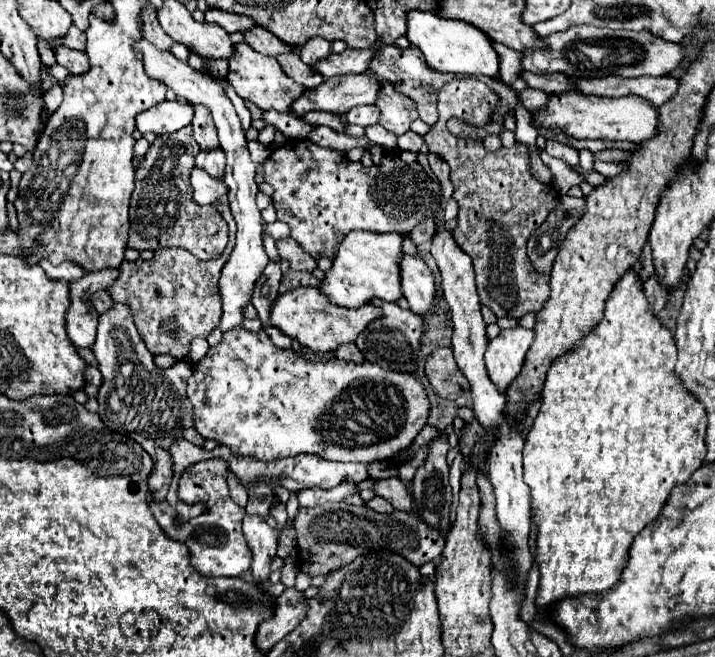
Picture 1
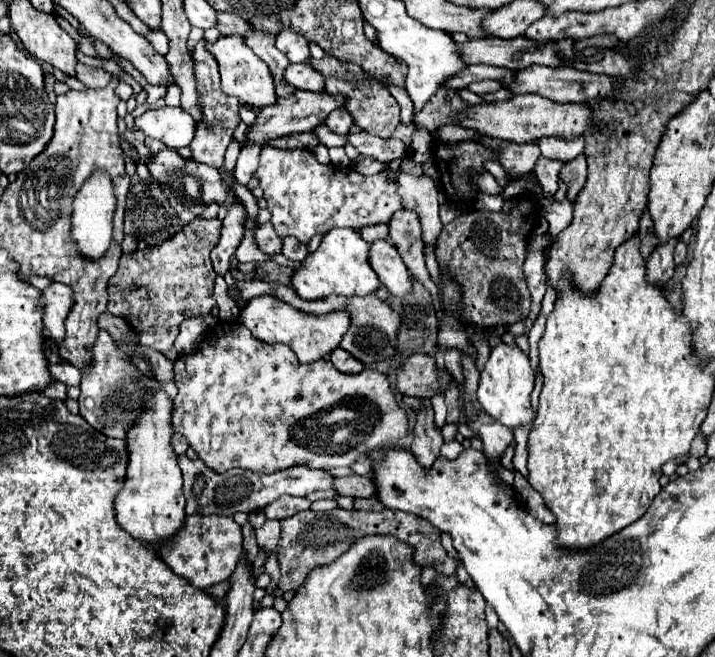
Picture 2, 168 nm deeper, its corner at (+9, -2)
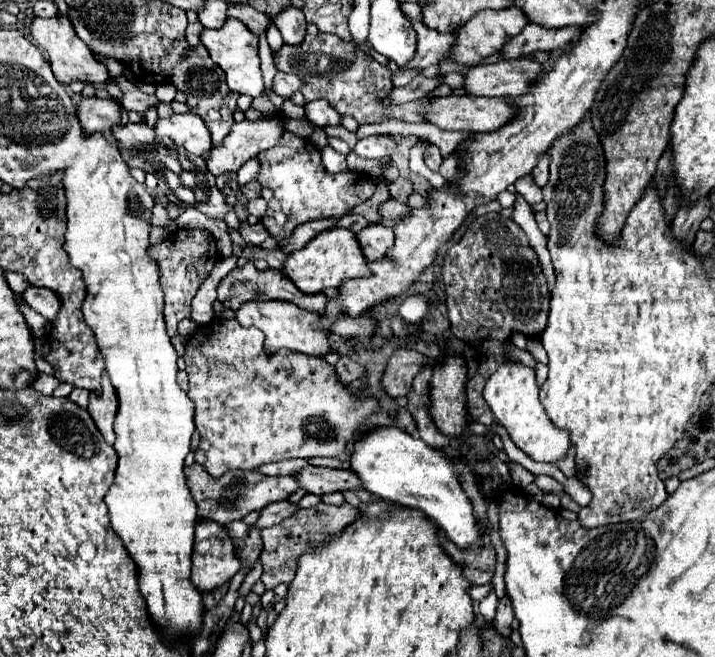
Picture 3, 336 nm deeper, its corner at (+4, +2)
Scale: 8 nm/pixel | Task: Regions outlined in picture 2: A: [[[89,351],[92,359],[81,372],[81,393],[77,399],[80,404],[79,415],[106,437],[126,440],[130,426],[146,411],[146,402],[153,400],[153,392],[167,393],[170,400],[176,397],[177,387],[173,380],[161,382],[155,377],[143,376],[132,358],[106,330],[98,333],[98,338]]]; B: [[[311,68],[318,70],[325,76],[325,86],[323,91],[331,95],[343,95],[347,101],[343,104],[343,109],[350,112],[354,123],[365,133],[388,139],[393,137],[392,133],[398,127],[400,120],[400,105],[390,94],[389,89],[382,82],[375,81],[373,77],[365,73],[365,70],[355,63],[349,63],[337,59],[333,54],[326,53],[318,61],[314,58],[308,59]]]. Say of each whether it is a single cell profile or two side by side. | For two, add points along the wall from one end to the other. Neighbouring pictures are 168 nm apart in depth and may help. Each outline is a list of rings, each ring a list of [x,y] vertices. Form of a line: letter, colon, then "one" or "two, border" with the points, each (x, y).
A: one
B: one

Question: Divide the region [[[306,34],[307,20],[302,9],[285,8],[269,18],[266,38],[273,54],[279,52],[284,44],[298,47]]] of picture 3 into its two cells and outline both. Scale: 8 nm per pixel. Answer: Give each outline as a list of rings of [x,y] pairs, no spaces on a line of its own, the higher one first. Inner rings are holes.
[[[285,8],[273,17],[273,22],[286,45],[298,47],[308,34],[307,20],[302,9]]]
[[[269,18],[266,36],[272,53],[274,54],[275,52],[279,52],[279,50],[281,50],[281,47],[283,47],[284,45],[284,41],[282,39],[280,31],[277,30],[277,26],[275,26],[275,23],[273,22],[273,18]]]

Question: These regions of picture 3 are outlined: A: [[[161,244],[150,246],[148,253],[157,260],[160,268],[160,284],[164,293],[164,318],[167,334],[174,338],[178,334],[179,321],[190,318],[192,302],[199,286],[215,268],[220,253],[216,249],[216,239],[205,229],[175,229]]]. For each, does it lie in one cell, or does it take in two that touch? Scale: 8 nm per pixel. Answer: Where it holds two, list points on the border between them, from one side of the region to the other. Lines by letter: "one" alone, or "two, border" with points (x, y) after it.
A: one

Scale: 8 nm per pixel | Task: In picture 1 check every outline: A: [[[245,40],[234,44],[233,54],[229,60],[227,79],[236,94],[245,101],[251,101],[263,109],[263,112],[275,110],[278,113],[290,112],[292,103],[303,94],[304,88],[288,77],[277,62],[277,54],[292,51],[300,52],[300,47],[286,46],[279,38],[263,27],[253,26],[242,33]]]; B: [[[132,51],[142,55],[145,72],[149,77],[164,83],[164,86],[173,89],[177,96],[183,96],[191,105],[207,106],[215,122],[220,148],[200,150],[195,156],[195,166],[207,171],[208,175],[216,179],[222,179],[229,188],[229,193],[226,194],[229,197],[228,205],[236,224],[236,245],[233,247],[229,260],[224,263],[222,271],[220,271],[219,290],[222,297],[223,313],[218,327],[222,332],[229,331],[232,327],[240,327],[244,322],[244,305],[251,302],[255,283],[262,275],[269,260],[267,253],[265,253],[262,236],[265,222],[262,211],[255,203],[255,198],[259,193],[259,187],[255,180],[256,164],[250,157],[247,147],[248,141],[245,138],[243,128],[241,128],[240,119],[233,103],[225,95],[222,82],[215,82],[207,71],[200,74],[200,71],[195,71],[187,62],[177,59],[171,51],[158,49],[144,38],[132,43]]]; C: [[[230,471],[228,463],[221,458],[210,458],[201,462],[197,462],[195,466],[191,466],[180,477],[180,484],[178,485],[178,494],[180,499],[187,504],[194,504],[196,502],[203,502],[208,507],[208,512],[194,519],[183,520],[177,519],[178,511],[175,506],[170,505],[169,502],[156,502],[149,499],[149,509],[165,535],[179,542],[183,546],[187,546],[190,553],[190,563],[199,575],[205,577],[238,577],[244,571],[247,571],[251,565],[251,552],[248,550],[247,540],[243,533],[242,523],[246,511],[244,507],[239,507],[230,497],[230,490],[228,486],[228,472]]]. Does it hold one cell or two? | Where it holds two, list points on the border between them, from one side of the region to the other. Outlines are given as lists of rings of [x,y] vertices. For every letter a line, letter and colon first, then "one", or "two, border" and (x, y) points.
A: two, border (243, 41), (262, 54), (275, 57)
B: two, border (220, 148), (225, 156), (222, 179)
C: one

